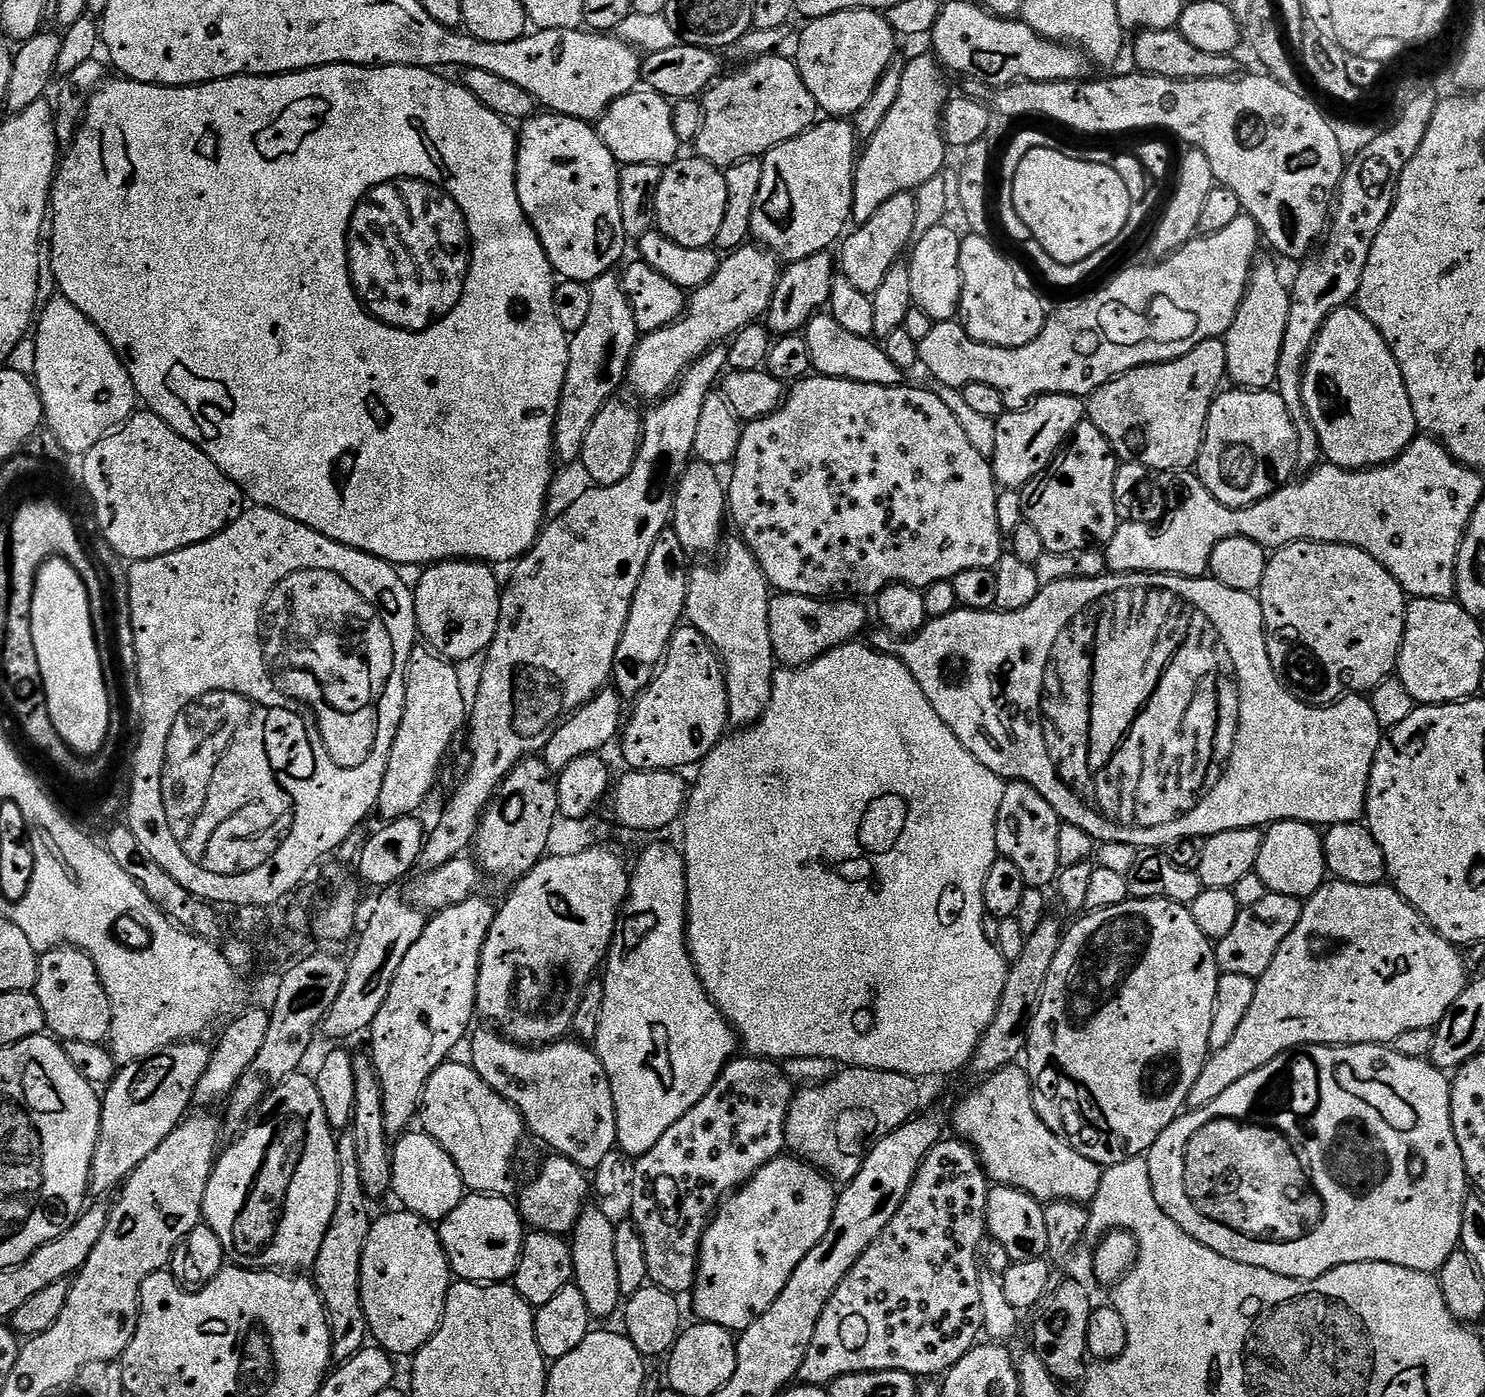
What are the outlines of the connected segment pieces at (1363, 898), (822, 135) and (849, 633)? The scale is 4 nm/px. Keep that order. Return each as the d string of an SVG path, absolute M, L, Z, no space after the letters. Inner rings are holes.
M1329 879L1312 896L1307 897L1302 910L1302 918L1298 918L1298 926L1294 926L1294 930L1290 930L1290 938L1286 938L1286 942L1282 942L1282 946L1278 946L1278 954L1274 954L1274 962L1270 962L1270 970L1266 970L1266 974L1262 974L1256 981L1254 1002L1250 1005L1250 1011L1246 1013L1246 1018L1242 1018L1242 1026L1238 1026L1234 1038L1230 1038L1230 1046L1222 1046L1222 1050L1212 1052L1209 1055L1208 1065L1202 1070L1198 1082L1194 1082L1194 1090L1190 1090L1187 1107L1189 1109L1201 1108L1214 1102L1214 1098L1226 1094L1226 1090L1230 1090L1230 1086L1234 1086L1234 1082L1246 1078L1246 1074L1254 1074L1254 1070L1266 1066L1274 1058L1305 1046L1313 1044L1327 1044L1329 1046L1382 1044L1388 1046L1398 1038L1398 1034L1406 1034L1406 1030L1435 1029L1440 1019L1450 1010L1450 1006L1454 1006L1458 994L1462 994L1466 983L1464 960L1460 957L1460 952L1461 949L1457 945L1451 944L1449 940L1439 936L1420 917L1420 914L1400 897L1400 893L1387 883L1358 886L1345 880Z
M844 118L821 119L792 140L765 152L762 159L762 187L758 189L758 202L754 202L751 239L777 257L785 256L788 262L828 252L831 244L835 245L845 235L847 224L850 224L852 186L858 159L855 127Z
M776 594L769 599L772 654L784 668L803 668L830 650L853 643L868 624L868 612L856 598L817 598Z

